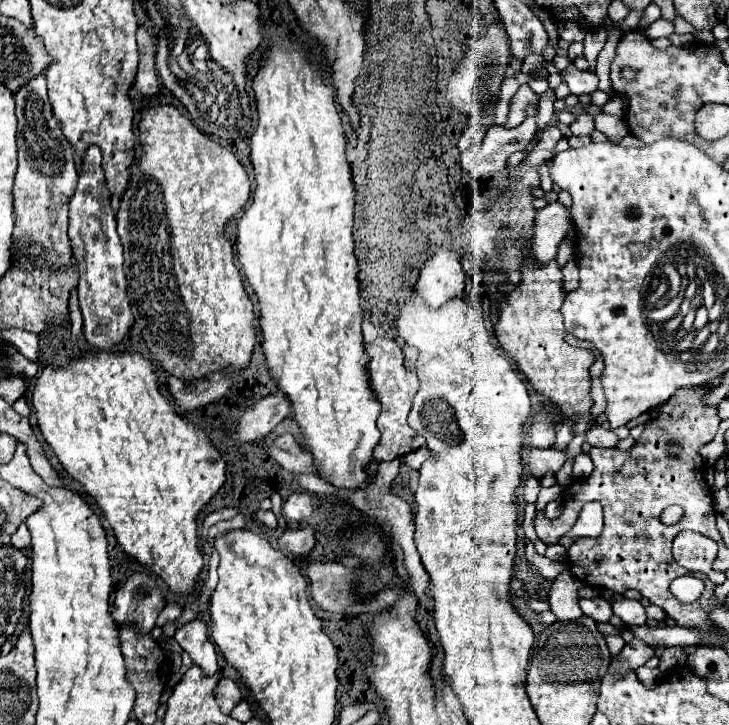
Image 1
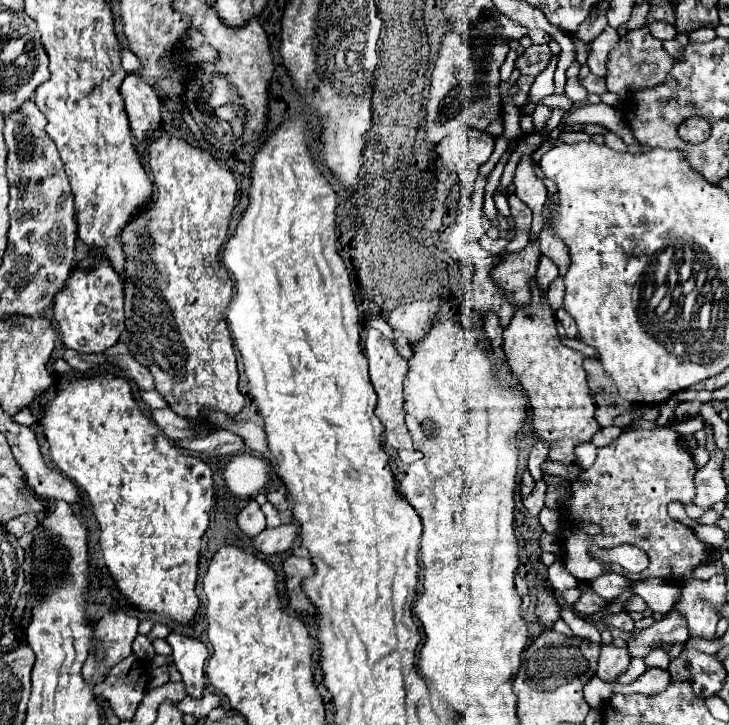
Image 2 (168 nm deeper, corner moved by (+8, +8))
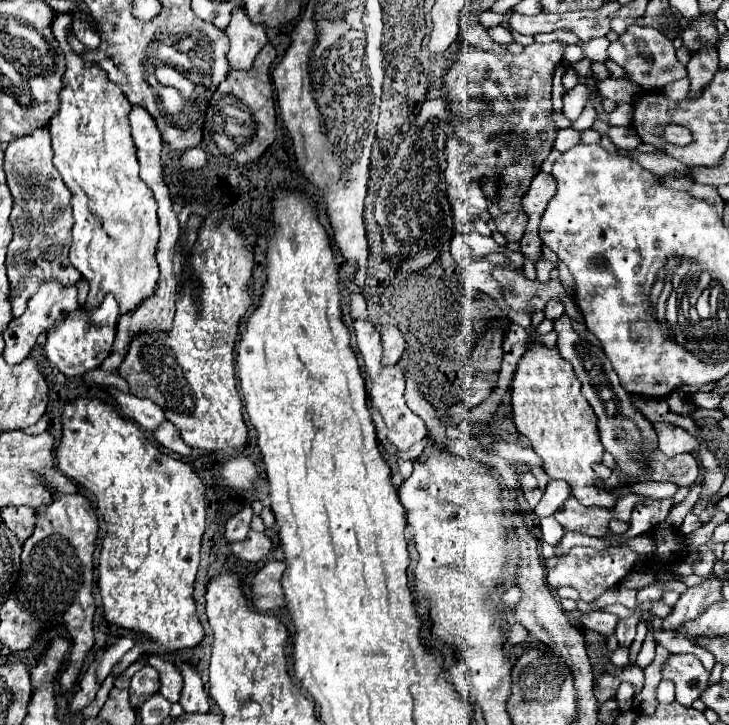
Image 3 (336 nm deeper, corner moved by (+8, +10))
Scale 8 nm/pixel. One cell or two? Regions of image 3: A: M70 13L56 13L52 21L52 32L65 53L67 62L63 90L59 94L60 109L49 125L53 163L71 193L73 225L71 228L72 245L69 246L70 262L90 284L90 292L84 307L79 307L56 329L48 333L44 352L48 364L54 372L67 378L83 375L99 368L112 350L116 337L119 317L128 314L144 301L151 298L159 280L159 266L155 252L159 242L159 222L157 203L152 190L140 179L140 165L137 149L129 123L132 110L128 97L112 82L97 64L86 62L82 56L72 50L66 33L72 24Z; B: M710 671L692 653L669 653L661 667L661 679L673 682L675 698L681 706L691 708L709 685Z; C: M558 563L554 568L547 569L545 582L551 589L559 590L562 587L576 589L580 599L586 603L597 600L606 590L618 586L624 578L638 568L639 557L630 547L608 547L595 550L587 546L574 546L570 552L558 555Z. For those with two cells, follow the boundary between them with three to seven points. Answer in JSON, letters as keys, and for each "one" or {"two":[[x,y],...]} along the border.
{"A":{"two":[[84,306],[87,311],[93,310],[109,294],[116,302],[119,316]]},"B":"one","C":"one"}

